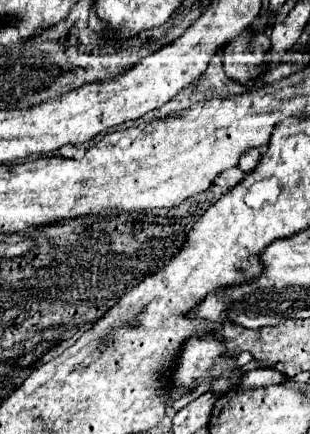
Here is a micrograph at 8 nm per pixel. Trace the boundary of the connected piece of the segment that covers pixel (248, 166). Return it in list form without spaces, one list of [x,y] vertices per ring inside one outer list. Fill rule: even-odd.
[[[252,150],[248,156],[242,156],[242,162],[238,164],[238,168],[244,174],[248,174],[248,172],[252,172],[258,166],[258,162],[260,162],[260,152],[258,150]]]

